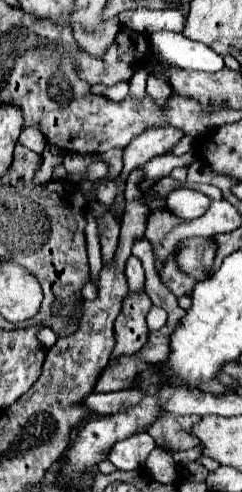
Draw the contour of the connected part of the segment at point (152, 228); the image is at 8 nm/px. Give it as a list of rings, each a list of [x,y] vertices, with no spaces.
[[[161,210],[161,212],[153,212],[149,216],[149,224],[147,224],[147,234],[145,238],[149,242],[159,242],[163,240],[171,228],[175,228],[177,224],[181,224],[183,220],[179,220],[175,214],[171,214],[169,210]]]

